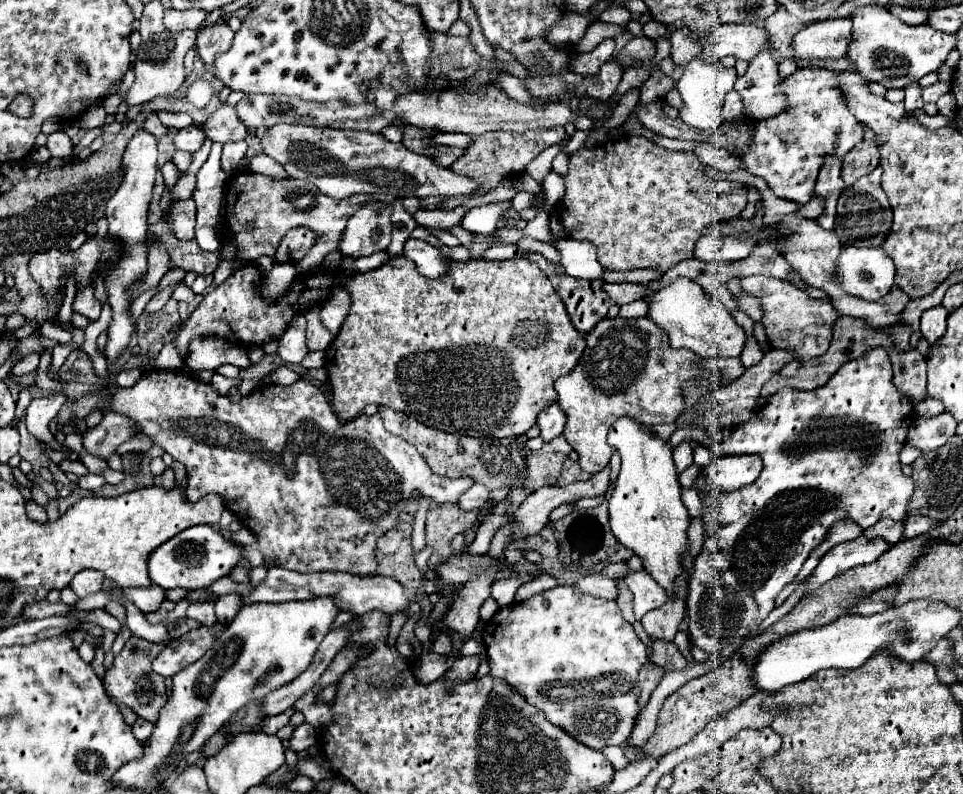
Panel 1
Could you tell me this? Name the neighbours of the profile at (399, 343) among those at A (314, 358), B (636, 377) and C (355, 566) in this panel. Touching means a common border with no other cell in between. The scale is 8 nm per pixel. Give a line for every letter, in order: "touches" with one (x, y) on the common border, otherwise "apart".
A: touches (324, 358)
B: touches (571, 371)
C: touches (339, 417)

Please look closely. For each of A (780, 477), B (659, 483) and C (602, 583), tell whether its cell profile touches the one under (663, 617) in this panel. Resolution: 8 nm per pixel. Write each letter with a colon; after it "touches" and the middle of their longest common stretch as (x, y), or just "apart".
A: touches (685, 599)
B: touches (675, 586)
C: apart

